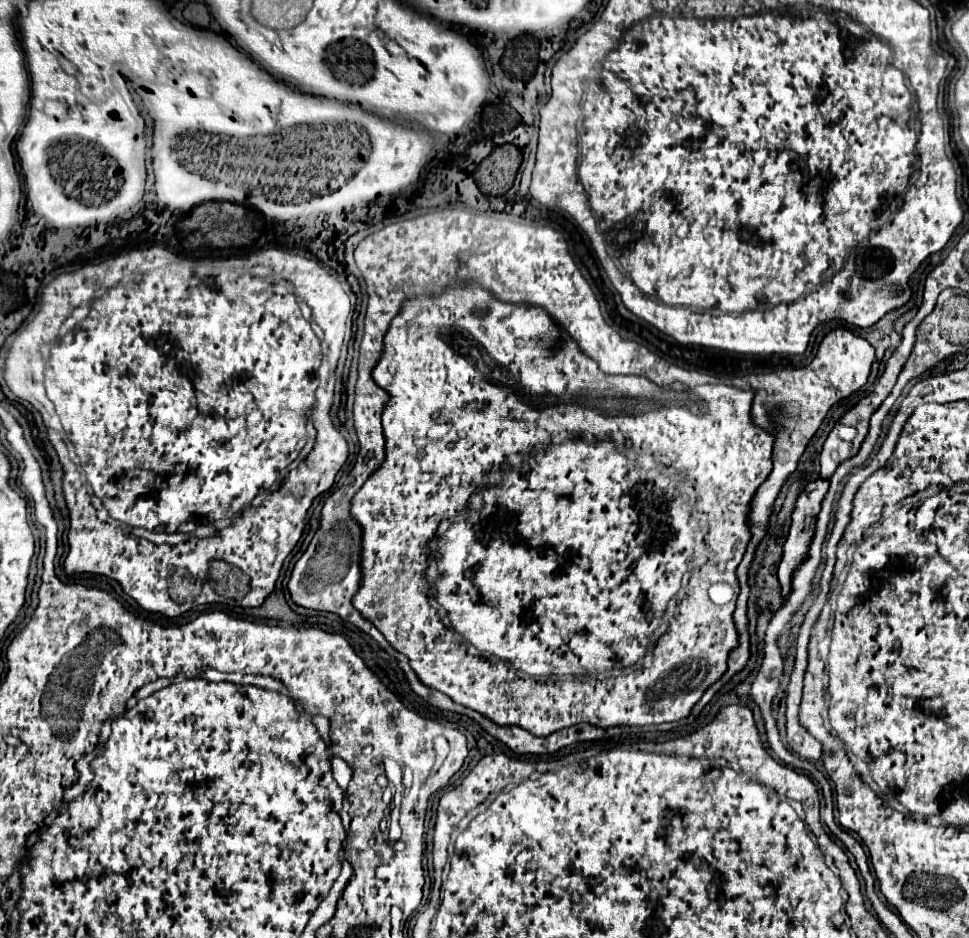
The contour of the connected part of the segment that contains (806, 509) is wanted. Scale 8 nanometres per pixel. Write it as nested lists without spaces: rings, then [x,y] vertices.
[[[817,479],[815,483],[809,483],[807,489],[797,499],[797,505],[795,505],[795,511],[793,511],[793,523],[791,523],[789,537],[787,537],[785,547],[783,547],[783,559],[781,559],[781,565],[779,565],[779,583],[781,583],[781,597],[783,597],[783,601],[785,601],[785,593],[789,593],[789,589],[791,589],[789,581],[793,579],[793,573],[797,571],[797,565],[801,565],[801,561],[805,561],[805,549],[809,549],[809,541],[813,539],[817,513],[821,511],[821,501],[823,501],[827,489],[829,489],[829,481]]]

